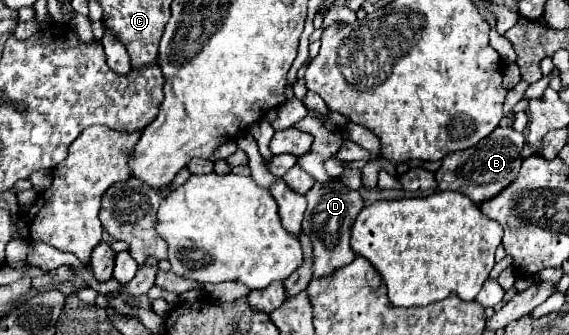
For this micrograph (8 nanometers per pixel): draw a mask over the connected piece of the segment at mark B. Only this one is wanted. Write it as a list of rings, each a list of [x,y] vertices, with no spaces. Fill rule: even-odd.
[[[498,127],[492,131],[486,139],[482,139],[478,145],[450,153],[442,159],[442,167],[436,171],[438,189],[452,189],[468,195],[476,205],[482,205],[494,195],[498,195],[502,189],[506,189],[518,175],[520,163],[522,163],[522,151],[524,147],[524,135],[514,131],[512,127]]]

